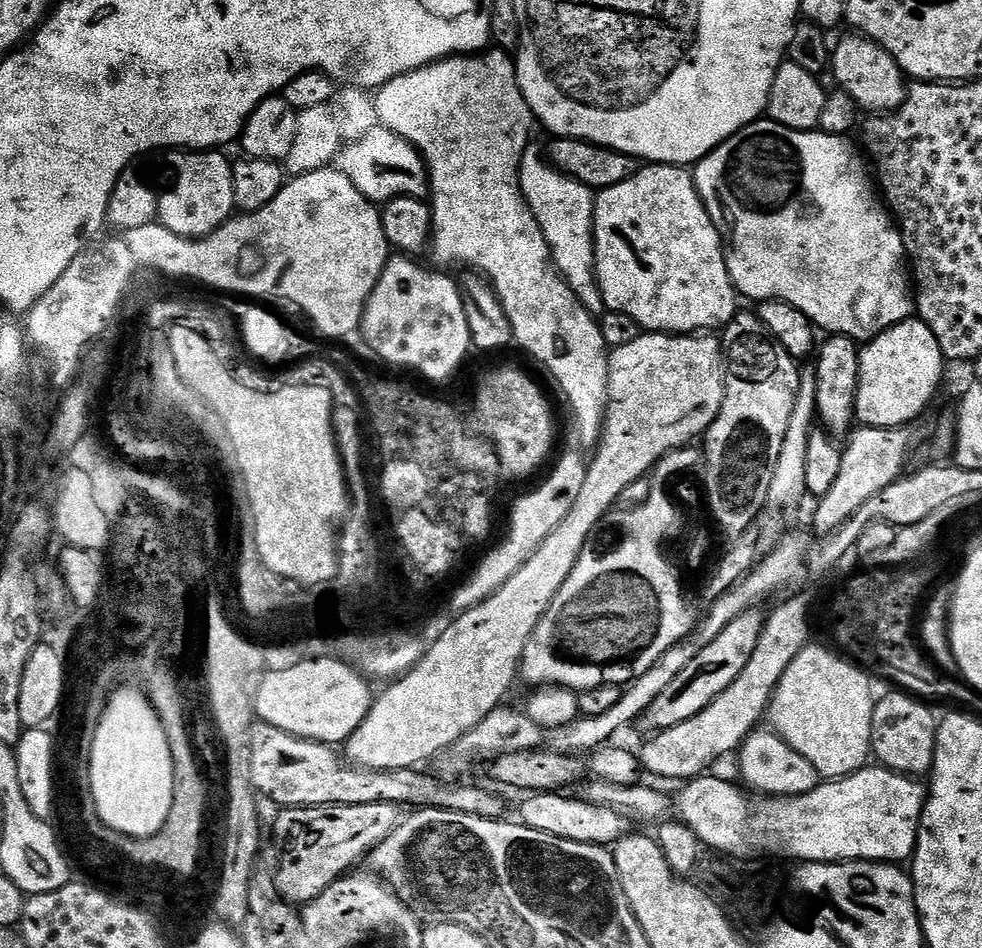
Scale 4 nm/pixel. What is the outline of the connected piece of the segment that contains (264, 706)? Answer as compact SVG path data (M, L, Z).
M330 657L293 665L293 668L270 673L261 682L260 689L254 692L255 715L263 723L301 736L303 740L343 745L354 734L354 730L358 730L372 708L374 692L368 689L369 681L359 671L356 673L351 663Z

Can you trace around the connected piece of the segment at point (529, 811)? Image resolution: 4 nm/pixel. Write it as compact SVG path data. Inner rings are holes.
M538 792L523 797L520 804L519 823L528 828L542 830L542 834L554 834L554 838L566 838L570 842L602 844L611 846L624 839L633 831L633 821L620 812L606 806L589 804L583 798L571 800L568 794L560 792Z

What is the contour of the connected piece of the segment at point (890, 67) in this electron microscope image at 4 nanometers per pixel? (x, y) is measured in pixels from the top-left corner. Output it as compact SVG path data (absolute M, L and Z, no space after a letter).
M848 34L831 49L830 73L837 80L839 91L856 103L868 114L887 114L900 105L906 91L906 77L881 44L875 44L867 36Z

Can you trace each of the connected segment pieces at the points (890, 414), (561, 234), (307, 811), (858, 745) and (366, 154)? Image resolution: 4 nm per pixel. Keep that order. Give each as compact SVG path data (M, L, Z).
M919 318L903 320L901 324L895 324L893 328L887 328L885 332L879 332L878 335L873 336L860 348L860 381L856 387L856 420L866 428L902 428L911 425L913 423L911 420L918 419L927 410L928 403L935 398L936 391L940 388L940 379L944 376L944 367L946 367L946 361L942 350L938 346L938 338L934 338L930 326L926 326Z
M529 150L521 158L520 193L524 195L524 200L530 206L538 226L542 226L542 234L552 251L552 263L556 265L556 271L574 290L574 294L582 302L585 310L591 316L599 317L605 311L605 306L600 288L596 284L596 251L592 237L592 215L594 214L596 197L593 189L574 178L570 178L564 172L559 172L541 153L540 156L535 150Z
M364 803L362 806L346 806L345 804L340 805L328 805L326 807L316 807L316 808L287 808L281 809L278 812L276 818L276 832L280 836L292 836L292 852L296 856L296 861L288 860L281 864L280 866L280 892L289 900L292 904L297 904L297 906L303 906L309 904L314 898L318 898L322 893L326 891L333 884L334 881L341 879L354 864L360 863L367 857L369 852L372 852L381 842L385 841L386 838L393 833L393 831L400 824L402 819L401 809L394 804L390 803Z
M803 648L798 658L786 666L786 674L782 674L768 703L766 720L772 723L771 731L798 750L818 775L839 780L869 763L876 700L872 696L873 677L851 659L828 648Z
M378 126L366 138L347 141L334 161L334 167L370 202L387 202L399 196L424 198L429 195L428 167L424 158L410 142L389 128Z

